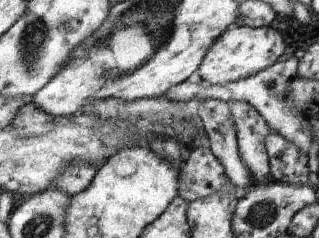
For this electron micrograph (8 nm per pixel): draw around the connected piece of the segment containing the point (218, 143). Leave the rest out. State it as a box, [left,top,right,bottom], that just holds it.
[198,101,251,192]

